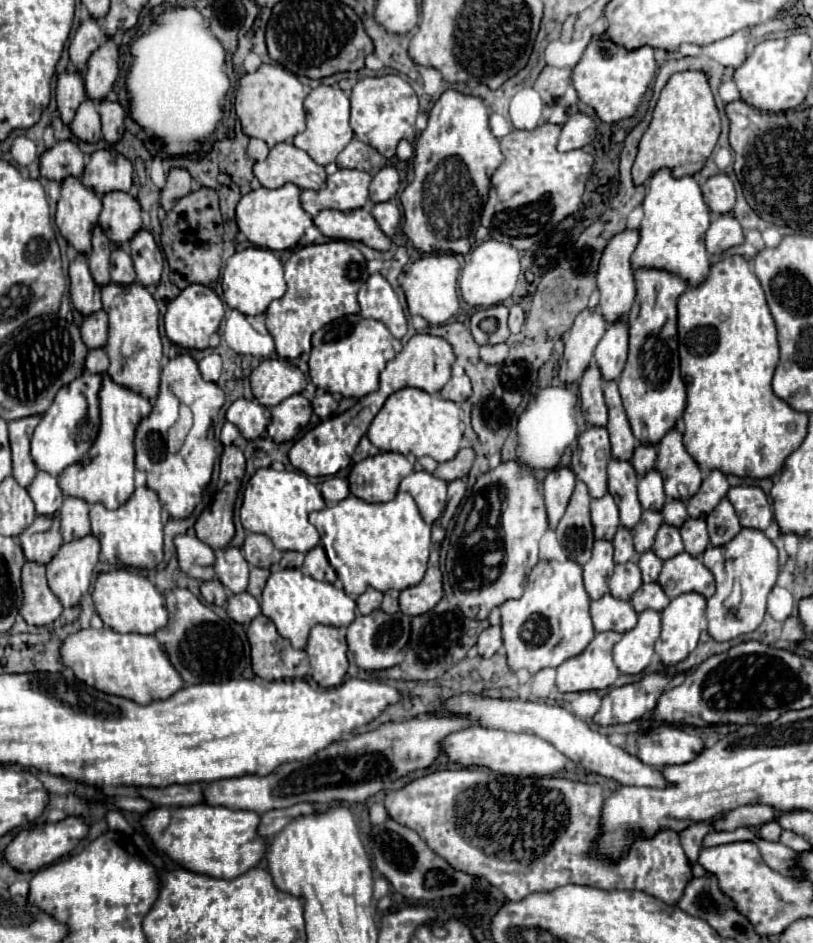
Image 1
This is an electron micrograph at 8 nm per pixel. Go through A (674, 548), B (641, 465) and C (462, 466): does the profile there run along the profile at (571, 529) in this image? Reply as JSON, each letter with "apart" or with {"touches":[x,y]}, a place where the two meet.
{"A":"apart","B":"apart","C":"apart"}

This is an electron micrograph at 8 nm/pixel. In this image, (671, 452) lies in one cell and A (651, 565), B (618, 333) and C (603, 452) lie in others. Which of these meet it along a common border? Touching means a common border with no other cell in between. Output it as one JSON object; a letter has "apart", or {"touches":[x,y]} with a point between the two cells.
{"A":"apart","B":"apart","C":"apart"}

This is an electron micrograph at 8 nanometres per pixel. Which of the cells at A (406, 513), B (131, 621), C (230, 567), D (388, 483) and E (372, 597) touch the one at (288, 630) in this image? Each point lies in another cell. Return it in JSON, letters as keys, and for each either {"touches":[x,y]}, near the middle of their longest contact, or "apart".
{"A":{"touches":[348,594]},"B":"apart","C":"apart","D":"apart","E":{"touches":[356,606]}}

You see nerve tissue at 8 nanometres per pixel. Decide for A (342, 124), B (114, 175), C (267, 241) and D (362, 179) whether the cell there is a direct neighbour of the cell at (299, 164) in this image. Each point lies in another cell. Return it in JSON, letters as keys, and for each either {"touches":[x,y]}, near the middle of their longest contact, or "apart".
{"A":{"touches":[308,155]},"B":"apart","C":{"touches":[282,185]},"D":{"touches":[318,189]}}

